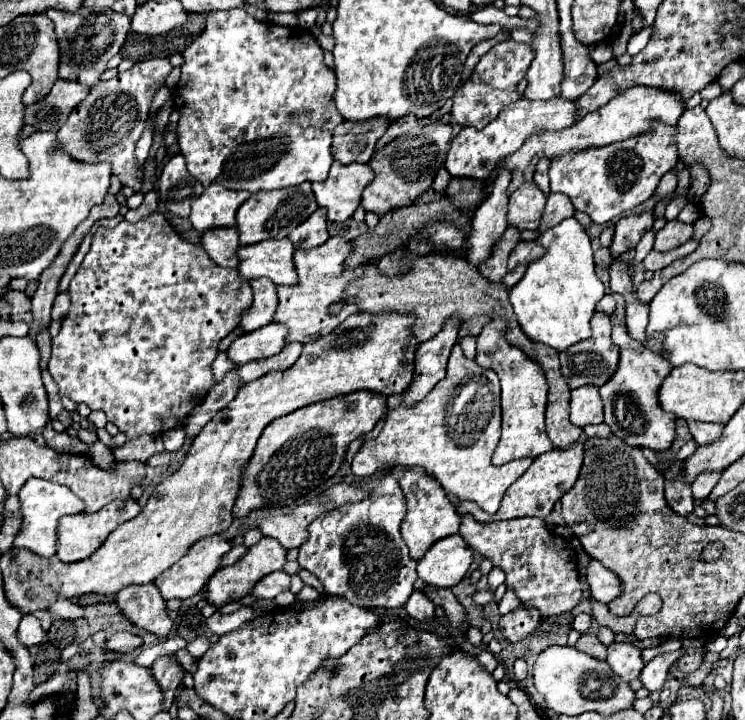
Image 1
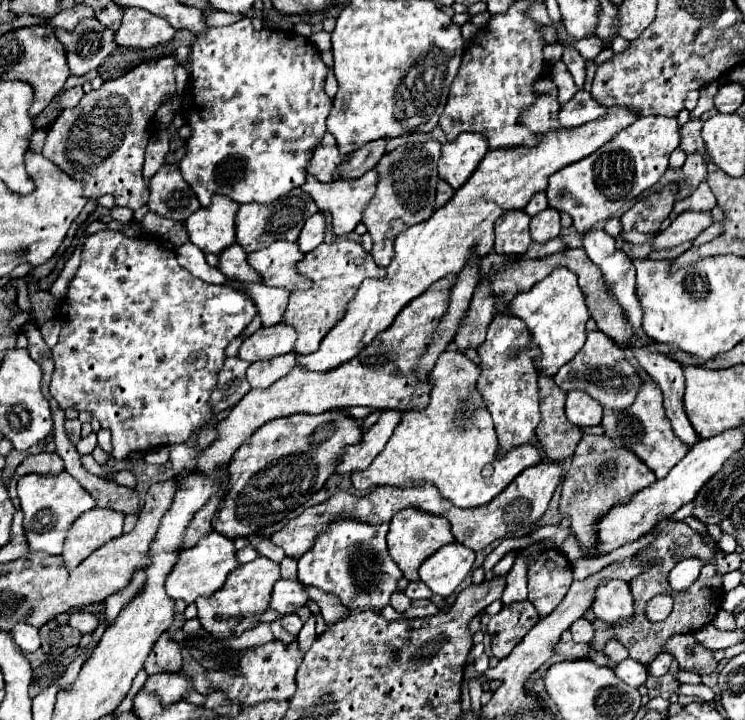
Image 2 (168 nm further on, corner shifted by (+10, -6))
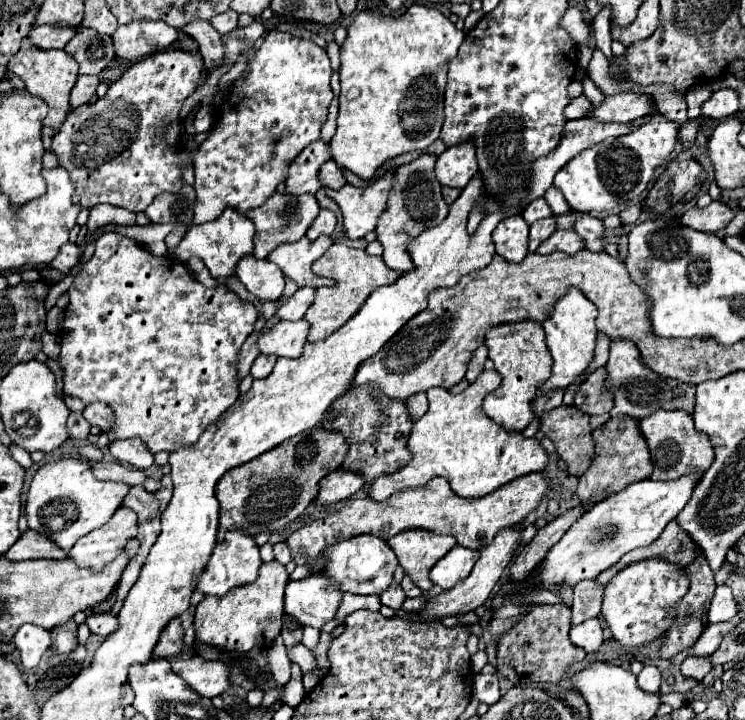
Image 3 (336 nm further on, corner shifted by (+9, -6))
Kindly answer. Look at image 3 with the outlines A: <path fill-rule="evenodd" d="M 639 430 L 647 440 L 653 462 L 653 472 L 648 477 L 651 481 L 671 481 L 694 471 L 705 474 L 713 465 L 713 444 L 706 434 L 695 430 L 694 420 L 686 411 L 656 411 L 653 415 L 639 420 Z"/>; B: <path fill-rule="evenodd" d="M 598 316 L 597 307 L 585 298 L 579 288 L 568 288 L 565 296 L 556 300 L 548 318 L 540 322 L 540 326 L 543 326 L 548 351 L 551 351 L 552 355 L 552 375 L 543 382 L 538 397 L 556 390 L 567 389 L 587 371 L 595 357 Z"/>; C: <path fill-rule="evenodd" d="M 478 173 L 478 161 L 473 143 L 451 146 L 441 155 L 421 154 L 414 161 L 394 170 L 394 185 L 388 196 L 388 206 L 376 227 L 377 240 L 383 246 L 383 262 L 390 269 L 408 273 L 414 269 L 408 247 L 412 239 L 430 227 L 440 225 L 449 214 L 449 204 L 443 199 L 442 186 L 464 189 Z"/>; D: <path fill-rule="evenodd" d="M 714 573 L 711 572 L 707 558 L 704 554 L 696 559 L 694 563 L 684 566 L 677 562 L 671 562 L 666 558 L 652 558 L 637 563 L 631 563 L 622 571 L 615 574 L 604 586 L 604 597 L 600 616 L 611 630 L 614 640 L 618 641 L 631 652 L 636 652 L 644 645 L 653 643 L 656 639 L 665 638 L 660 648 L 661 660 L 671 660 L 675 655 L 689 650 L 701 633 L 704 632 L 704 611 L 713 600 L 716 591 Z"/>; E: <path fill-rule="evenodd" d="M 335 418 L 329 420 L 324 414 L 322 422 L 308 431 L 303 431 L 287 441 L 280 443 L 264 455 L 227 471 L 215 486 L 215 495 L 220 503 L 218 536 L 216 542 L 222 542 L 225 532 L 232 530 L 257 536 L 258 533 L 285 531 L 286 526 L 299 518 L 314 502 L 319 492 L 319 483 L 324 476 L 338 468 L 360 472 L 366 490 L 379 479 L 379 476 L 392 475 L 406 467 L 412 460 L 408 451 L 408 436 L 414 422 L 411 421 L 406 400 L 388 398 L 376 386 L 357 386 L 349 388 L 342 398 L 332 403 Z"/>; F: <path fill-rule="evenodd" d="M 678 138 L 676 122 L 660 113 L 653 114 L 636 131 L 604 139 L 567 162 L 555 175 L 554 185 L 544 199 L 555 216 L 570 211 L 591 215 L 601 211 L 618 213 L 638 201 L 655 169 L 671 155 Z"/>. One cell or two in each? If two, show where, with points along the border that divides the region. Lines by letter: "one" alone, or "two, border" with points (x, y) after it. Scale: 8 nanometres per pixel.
A: one
B: one
C: two, border (437, 157), (435, 159), (434, 175), (442, 185)
D: two, border (686, 566), (688, 590), (678, 602), (674, 619), (663, 636)
E: two, border (319, 426), (337, 431), (345, 439), (347, 449), (340, 467)
F: two, border (554, 184), (563, 197), (572, 210)

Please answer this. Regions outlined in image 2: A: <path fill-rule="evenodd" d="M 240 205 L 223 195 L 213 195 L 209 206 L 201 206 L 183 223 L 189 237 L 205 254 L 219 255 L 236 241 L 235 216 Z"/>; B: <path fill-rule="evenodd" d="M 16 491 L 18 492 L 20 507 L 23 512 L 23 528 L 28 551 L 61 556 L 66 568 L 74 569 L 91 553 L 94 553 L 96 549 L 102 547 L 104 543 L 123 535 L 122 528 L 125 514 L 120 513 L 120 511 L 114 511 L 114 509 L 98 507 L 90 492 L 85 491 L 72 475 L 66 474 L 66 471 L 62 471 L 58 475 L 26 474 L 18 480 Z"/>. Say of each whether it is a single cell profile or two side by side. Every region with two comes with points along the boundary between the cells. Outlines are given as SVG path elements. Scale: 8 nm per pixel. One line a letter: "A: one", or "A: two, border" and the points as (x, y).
A: one
B: two, border (97, 506), (82, 512), (73, 521), (65, 533), (61, 555)

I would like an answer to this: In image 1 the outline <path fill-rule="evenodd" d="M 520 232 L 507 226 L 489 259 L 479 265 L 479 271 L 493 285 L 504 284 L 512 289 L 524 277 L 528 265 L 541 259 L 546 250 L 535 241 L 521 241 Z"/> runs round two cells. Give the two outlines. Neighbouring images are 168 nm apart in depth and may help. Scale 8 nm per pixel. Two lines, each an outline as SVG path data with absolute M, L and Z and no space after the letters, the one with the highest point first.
M507 226L490 258L479 265L480 273L493 285L503 284L503 278L507 273L509 255L520 242L520 234L515 227Z
M521 241L514 247L508 258L507 273L503 278L506 288L512 289L524 277L528 265L541 259L546 253L544 246L535 241Z

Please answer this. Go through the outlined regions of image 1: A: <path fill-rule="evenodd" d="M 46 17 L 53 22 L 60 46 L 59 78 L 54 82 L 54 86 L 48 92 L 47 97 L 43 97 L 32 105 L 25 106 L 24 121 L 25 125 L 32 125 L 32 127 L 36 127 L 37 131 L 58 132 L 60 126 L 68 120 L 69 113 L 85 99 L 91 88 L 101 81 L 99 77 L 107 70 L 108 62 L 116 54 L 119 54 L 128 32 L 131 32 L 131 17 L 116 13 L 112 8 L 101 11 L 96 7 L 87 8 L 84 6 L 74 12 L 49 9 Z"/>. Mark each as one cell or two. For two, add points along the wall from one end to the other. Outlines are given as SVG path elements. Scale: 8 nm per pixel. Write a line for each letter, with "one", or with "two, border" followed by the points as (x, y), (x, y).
A: two, border (58, 78), (75, 80), (90, 88)

